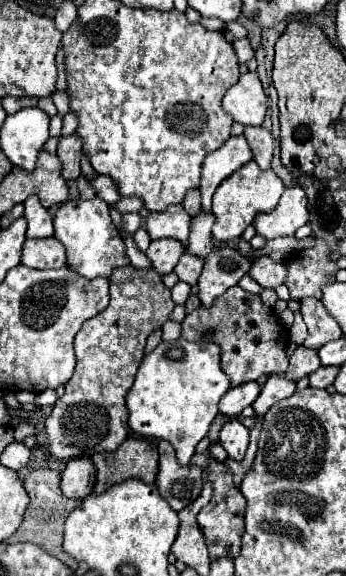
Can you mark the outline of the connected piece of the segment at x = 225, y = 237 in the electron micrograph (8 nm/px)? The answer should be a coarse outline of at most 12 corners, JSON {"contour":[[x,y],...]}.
{"contour":[[247,163],[213,195],[213,237],[233,241],[273,211],[281,179]]}

